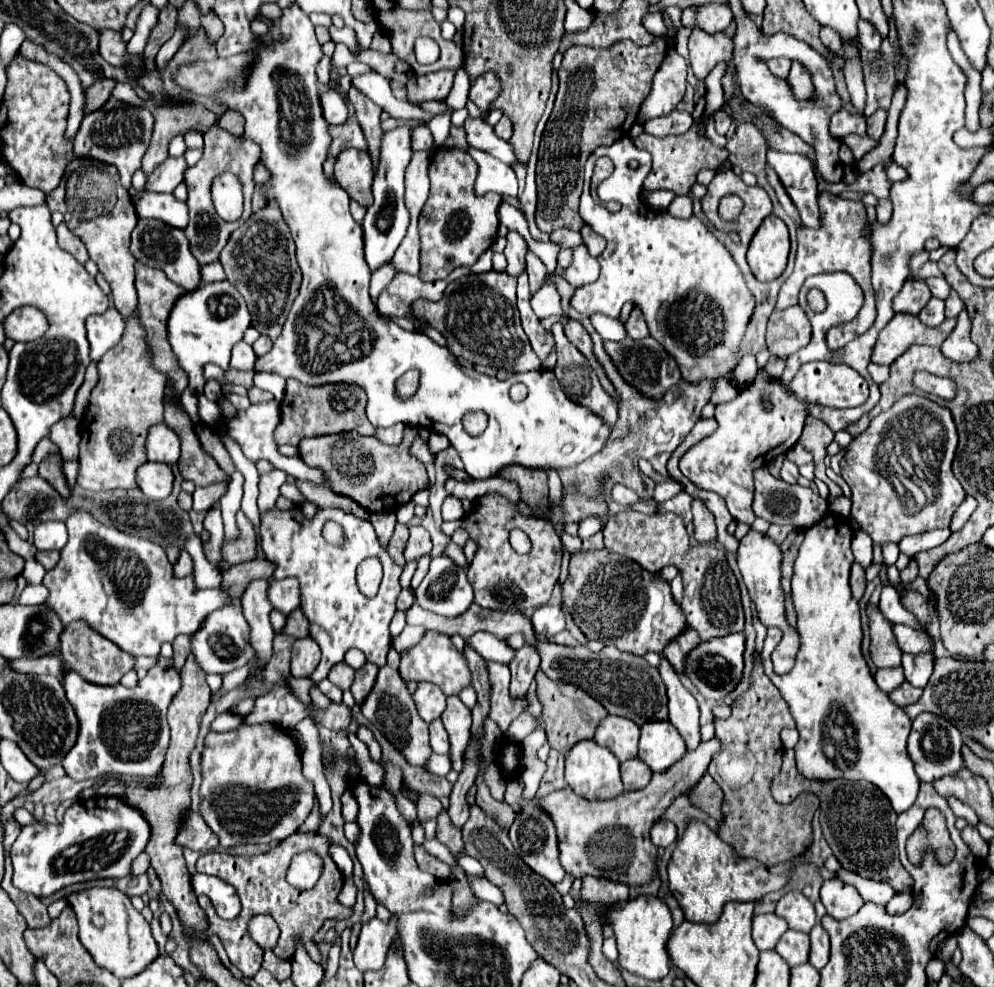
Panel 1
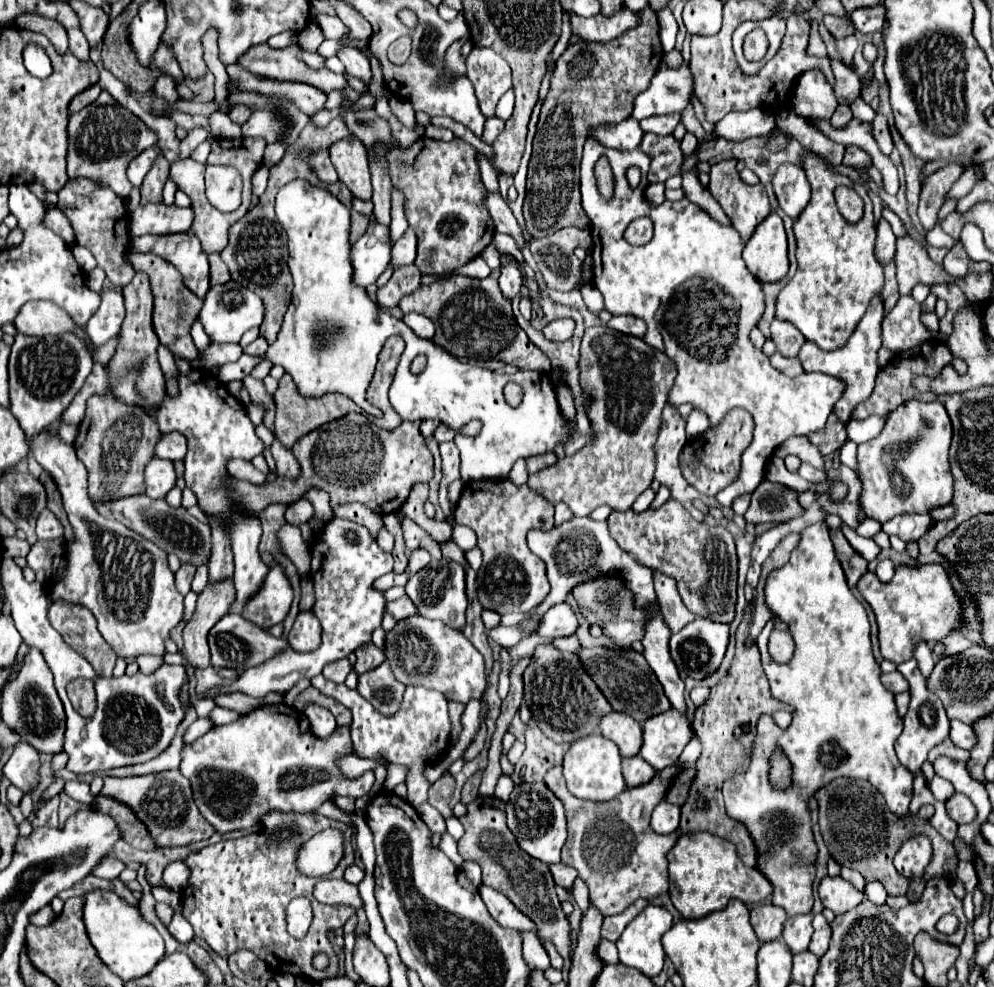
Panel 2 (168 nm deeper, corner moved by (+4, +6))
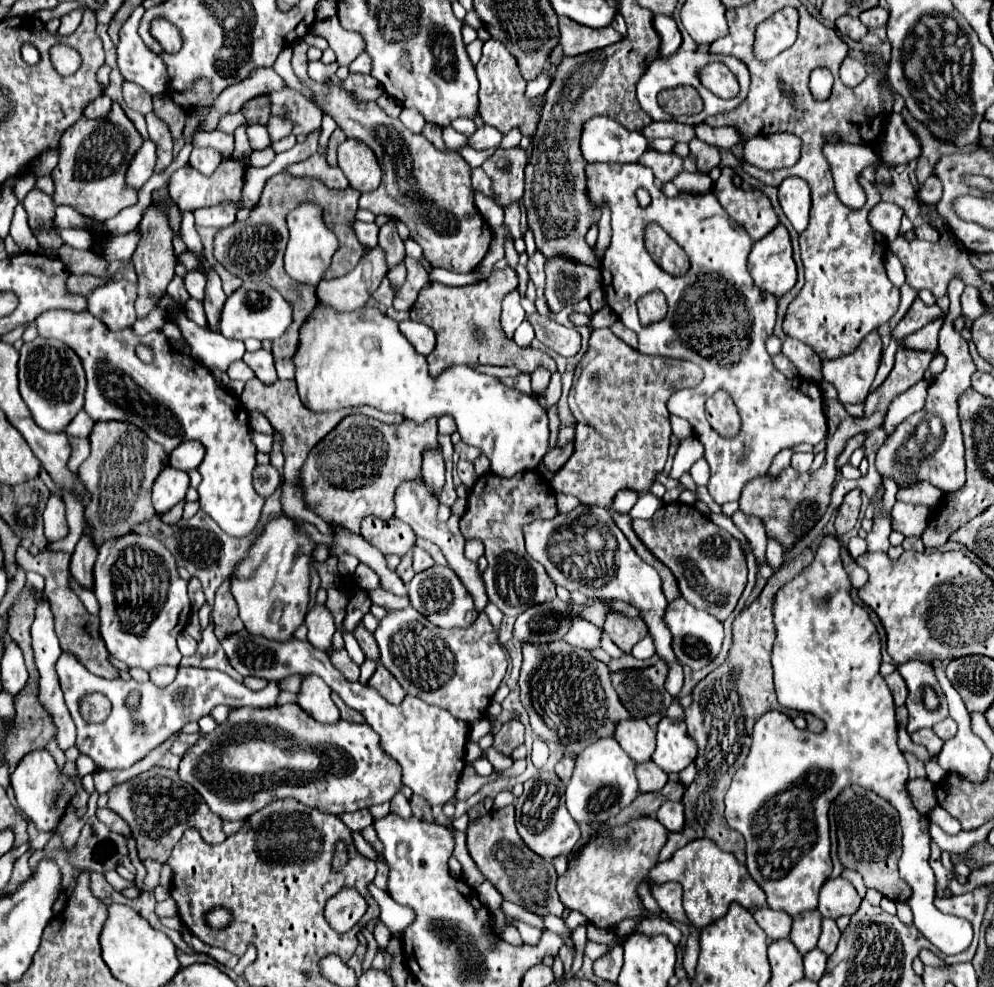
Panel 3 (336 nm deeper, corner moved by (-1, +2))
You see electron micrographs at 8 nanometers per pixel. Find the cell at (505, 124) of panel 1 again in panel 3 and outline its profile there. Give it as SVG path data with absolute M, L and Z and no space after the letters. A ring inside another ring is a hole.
M479 126L475 134L469 138L469 146L475 150L487 150L487 148L499 148L503 134L491 126Z

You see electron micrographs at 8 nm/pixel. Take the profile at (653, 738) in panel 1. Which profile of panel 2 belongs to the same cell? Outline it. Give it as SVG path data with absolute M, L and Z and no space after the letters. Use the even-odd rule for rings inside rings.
M674 708L644 722L644 744L640 756L658 772L674 766L684 746L694 736L690 722Z

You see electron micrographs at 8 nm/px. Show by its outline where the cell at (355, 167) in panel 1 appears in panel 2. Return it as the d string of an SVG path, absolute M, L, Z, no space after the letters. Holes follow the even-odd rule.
M354 136L342 138L330 146L330 158L338 170L340 182L344 182L356 198L370 200L372 184L368 170L368 152L364 144Z

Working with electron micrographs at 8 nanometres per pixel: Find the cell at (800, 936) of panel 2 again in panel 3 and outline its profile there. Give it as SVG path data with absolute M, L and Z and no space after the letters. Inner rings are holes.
M817 910L803 912L793 918L793 928L791 928L791 942L797 946L801 954L811 952L817 946L819 934L821 934L821 914Z

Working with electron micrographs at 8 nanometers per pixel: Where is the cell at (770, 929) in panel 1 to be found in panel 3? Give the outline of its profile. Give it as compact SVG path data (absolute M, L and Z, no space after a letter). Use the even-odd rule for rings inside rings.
M763 906L755 912L757 924L765 930L769 940L789 938L791 932L791 916L787 912L775 912L769 906Z

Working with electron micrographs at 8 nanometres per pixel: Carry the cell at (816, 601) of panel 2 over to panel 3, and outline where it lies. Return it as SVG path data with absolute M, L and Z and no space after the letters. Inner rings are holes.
M827 534L821 538L813 562L803 574L795 576L779 588L773 600L773 622L775 622L775 644L771 654L777 700L785 709L807 712L825 722L823 732L813 734L809 730L795 728L795 746L781 748L783 756L771 756L771 752L759 750L759 770L755 770L755 742L745 764L735 772L731 786L725 796L725 818L727 824L743 834L747 842L747 870L753 880L767 894L767 904L773 910L783 910L789 916L797 916L805 910L817 908L817 898L823 882L833 870L829 856L829 804L835 796L853 784L867 786L885 798L901 818L903 828L903 856L899 860L899 876L913 888L909 906L913 910L913 924L919 932L945 954L963 952L973 938L971 924L963 918L947 916L933 904L935 900L935 874L929 866L931 834L929 822L921 816L907 790L907 762L897 746L897 722L893 696L879 672L881 666L881 644L875 624L863 606L851 600L851 582L841 566L839 542Z

